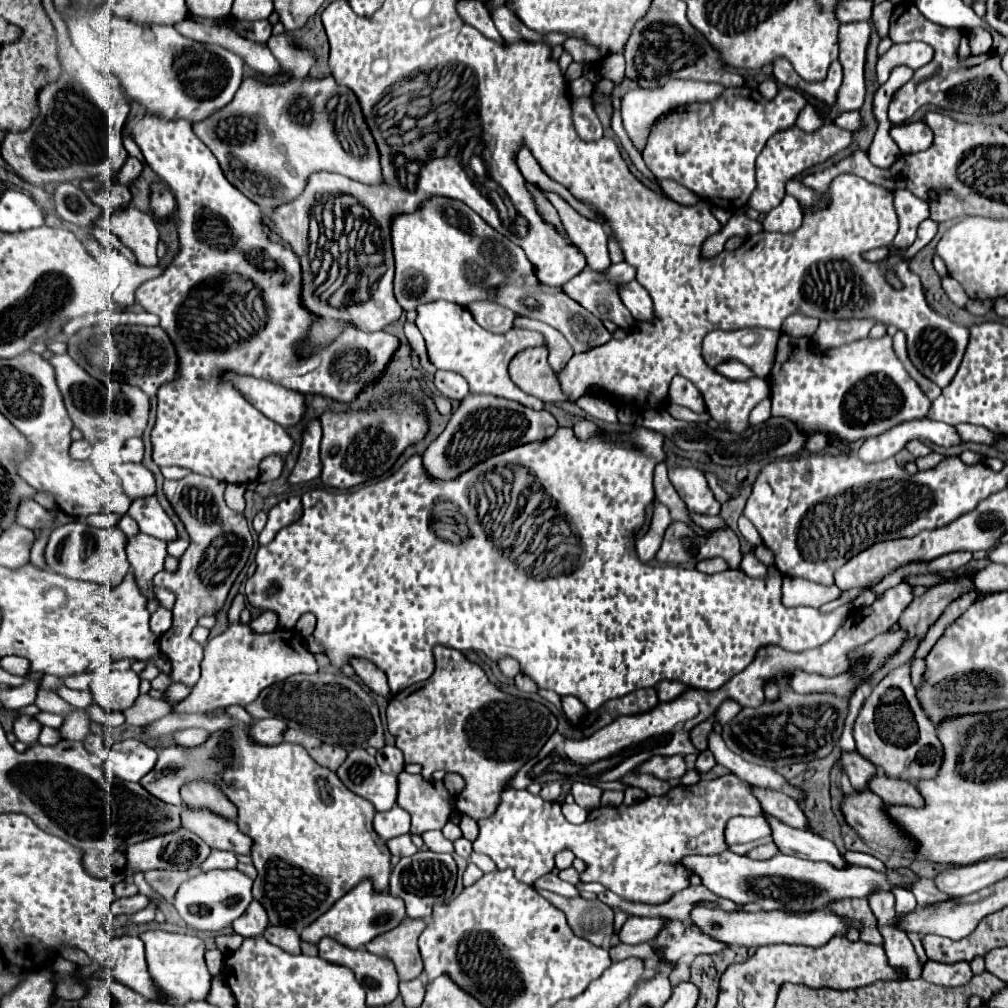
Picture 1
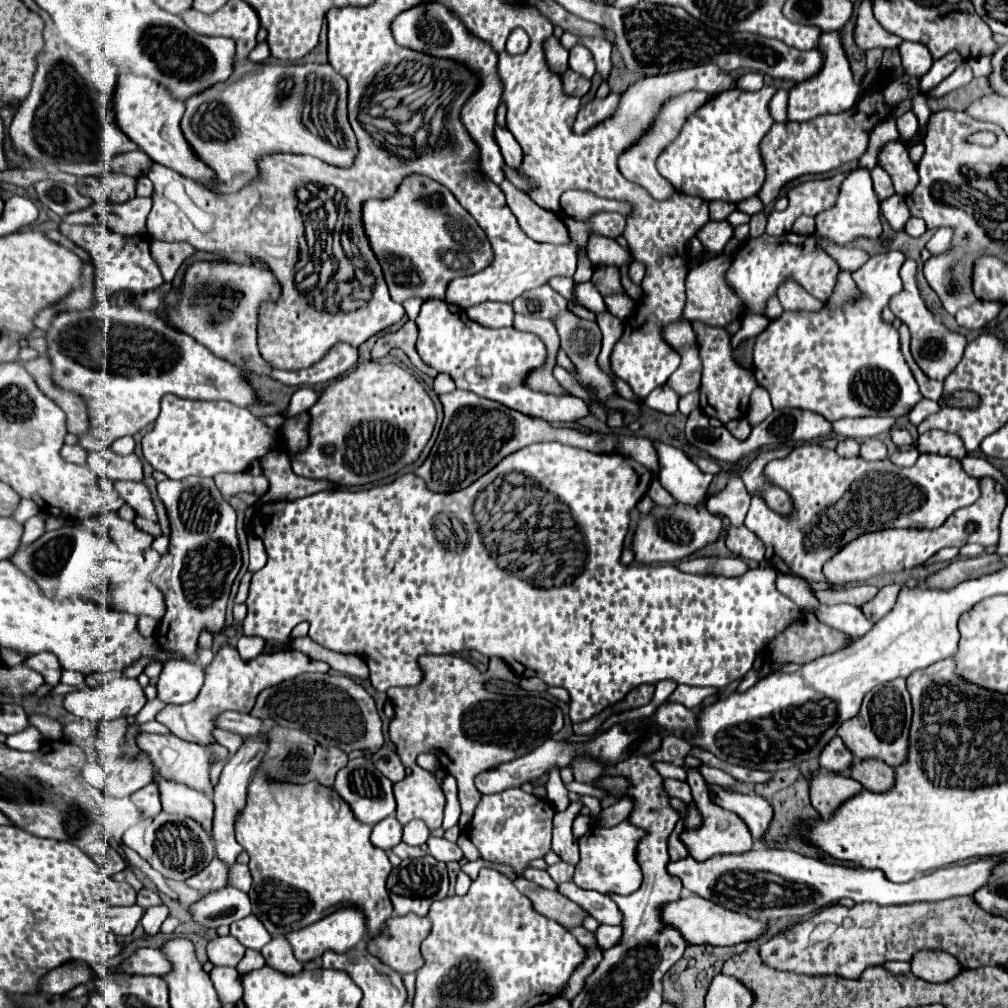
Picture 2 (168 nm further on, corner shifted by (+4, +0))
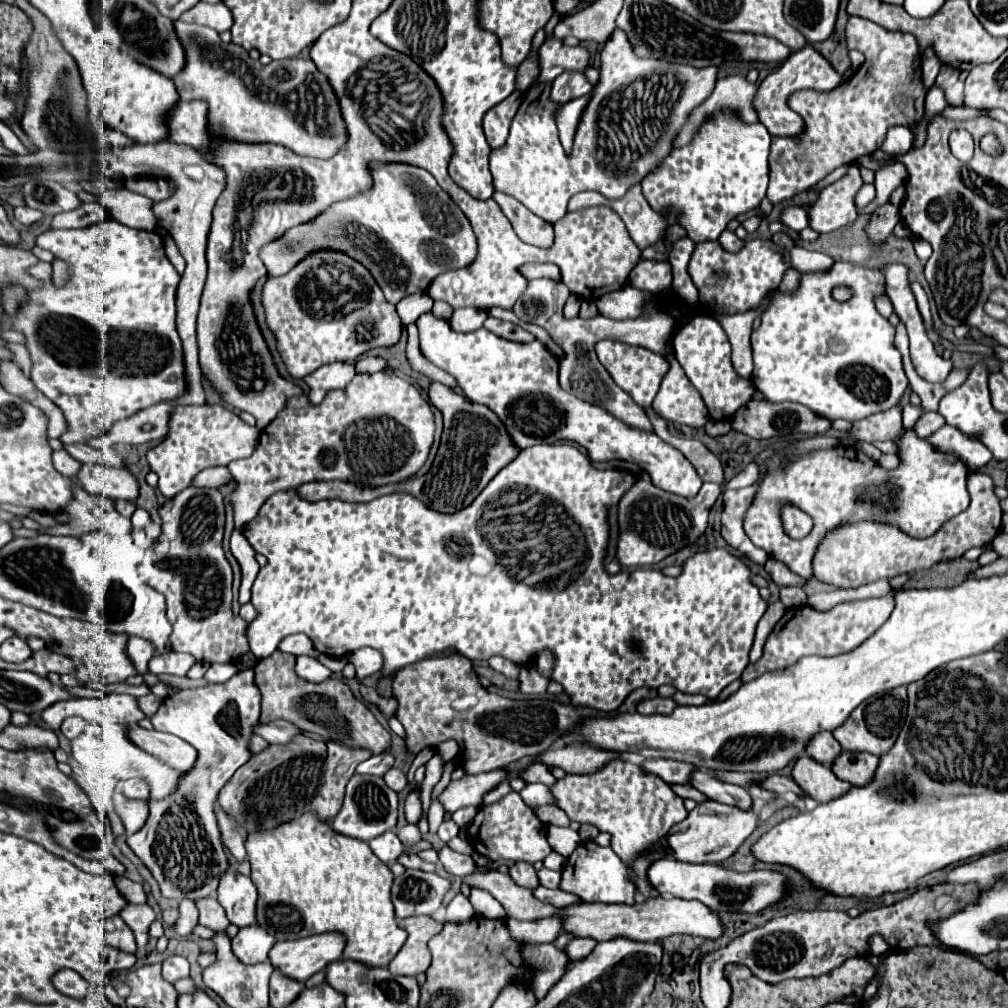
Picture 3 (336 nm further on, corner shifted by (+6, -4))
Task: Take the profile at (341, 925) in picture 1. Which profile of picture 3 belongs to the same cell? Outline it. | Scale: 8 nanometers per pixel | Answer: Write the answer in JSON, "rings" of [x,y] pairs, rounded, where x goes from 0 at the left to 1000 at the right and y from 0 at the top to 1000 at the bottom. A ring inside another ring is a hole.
{"rings":[[[324,925],[289,935],[273,935],[267,944],[267,952],[277,964],[281,964],[281,968],[303,974],[313,964],[322,962],[324,956],[336,952],[340,940],[340,929],[334,925]]]}

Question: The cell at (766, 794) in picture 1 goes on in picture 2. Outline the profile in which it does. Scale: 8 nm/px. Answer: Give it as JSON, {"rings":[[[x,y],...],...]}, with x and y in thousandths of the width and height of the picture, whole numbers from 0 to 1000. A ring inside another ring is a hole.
{"rings":[[[695,760],[693,764],[695,764],[695,770],[699,772],[701,778],[713,778],[713,780],[719,780],[719,782],[725,782],[725,780],[731,778],[731,774],[717,764],[711,764],[711,762],[705,762],[705,760]]]}

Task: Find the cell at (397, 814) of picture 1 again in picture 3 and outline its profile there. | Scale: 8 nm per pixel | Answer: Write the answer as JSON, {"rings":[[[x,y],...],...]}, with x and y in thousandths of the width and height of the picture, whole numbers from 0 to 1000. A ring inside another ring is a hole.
{"rings":[[[384,825],[380,829],[374,829],[372,833],[366,835],[366,841],[382,857],[386,857],[388,853],[394,853],[400,847],[400,843],[402,843],[392,825]]]}

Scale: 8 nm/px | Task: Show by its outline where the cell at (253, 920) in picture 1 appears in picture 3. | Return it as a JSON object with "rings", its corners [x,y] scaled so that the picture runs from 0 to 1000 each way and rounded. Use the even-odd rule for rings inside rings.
{"rings":[[[245,919],[245,921],[239,921],[237,927],[231,931],[229,940],[237,954],[257,956],[257,954],[265,954],[265,946],[271,937],[273,937],[271,929],[265,927],[261,921]]]}

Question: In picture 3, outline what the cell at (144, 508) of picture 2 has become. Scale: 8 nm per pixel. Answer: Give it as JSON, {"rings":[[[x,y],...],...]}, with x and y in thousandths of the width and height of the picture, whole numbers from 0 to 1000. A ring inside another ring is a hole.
{"rings":[[[82,460],[76,476],[90,490],[102,490],[110,496],[134,498],[138,480],[126,464],[100,464],[102,460]]]}

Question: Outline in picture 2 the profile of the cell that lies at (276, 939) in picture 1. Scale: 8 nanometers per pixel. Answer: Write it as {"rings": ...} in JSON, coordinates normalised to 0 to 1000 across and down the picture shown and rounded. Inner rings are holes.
{"rings":[[[271,929],[267,937],[259,942],[263,954],[283,966],[295,966],[301,962],[301,956],[291,948],[291,940],[283,929]]]}

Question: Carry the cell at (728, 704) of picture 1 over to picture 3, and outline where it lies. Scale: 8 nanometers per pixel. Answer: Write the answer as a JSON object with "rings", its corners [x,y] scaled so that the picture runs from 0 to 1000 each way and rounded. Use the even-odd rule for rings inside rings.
{"rings":[[[880,589],[874,593],[836,597],[820,607],[813,607],[801,599],[793,601],[793,603],[783,603],[783,605],[779,605],[777,613],[769,619],[767,627],[761,631],[761,637],[757,641],[757,651],[739,663],[735,675],[745,677],[759,667],[781,663],[781,661],[789,659],[795,651],[805,651],[805,649],[830,651],[830,649],[844,647],[878,619],[882,609],[886,607],[886,601],[888,601],[886,589]]]}

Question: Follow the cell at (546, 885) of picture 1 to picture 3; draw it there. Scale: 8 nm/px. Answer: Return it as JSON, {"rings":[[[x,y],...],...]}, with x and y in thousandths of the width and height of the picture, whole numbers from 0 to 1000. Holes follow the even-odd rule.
{"rings":[[[511,855],[507,861],[505,861],[505,869],[511,873],[511,877],[519,879],[519,881],[533,881],[535,879],[535,873],[533,873],[533,865],[531,861],[525,857],[525,855]]]}

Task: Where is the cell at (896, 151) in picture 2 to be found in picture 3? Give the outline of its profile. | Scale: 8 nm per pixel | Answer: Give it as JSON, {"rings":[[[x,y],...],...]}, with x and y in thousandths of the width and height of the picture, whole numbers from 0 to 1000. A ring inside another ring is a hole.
{"rings":[[[844,16],[840,22],[840,46],[842,50],[852,50],[858,54],[858,62],[842,79],[838,79],[832,87],[824,91],[793,89],[793,91],[787,91],[782,97],[783,106],[797,117],[799,131],[793,137],[785,137],[785,139],[767,137],[765,141],[765,155],[763,155],[765,179],[761,187],[761,196],[767,202],[773,202],[809,185],[828,167],[838,163],[848,163],[850,157],[854,157],[856,153],[866,153],[872,147],[872,143],[878,139],[882,125],[904,127],[916,115],[918,85],[916,85],[916,73],[914,73],[914,50],[908,36],[902,36],[900,32],[884,32],[884,30],[878,30],[876,26],[870,26],[868,22],[862,22],[852,16]]]}

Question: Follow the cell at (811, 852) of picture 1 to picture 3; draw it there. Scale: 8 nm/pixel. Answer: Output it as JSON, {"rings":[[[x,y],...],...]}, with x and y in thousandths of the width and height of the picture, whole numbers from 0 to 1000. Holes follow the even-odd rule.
{"rings":[[[689,764],[684,770],[684,778],[713,798],[723,798],[723,800],[731,800],[731,802],[745,802],[745,798],[747,798],[745,790],[741,788],[739,782],[721,778],[721,776],[709,772],[705,766]]]}

